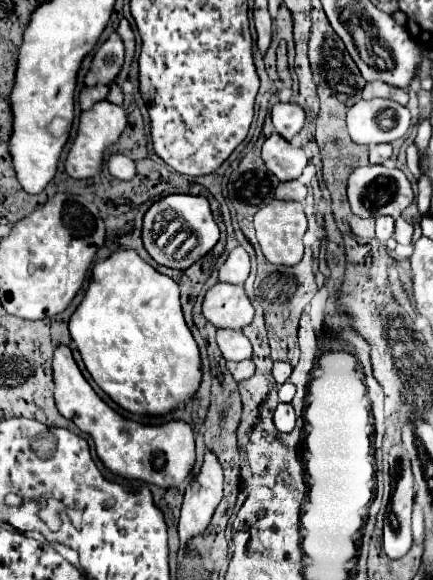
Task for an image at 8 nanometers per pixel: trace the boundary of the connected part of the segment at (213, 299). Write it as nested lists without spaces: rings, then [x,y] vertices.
[[[217,281],[205,293],[201,311],[203,311],[203,317],[211,321],[215,327],[227,327],[235,331],[249,325],[255,313],[241,285],[231,285],[221,281]]]

